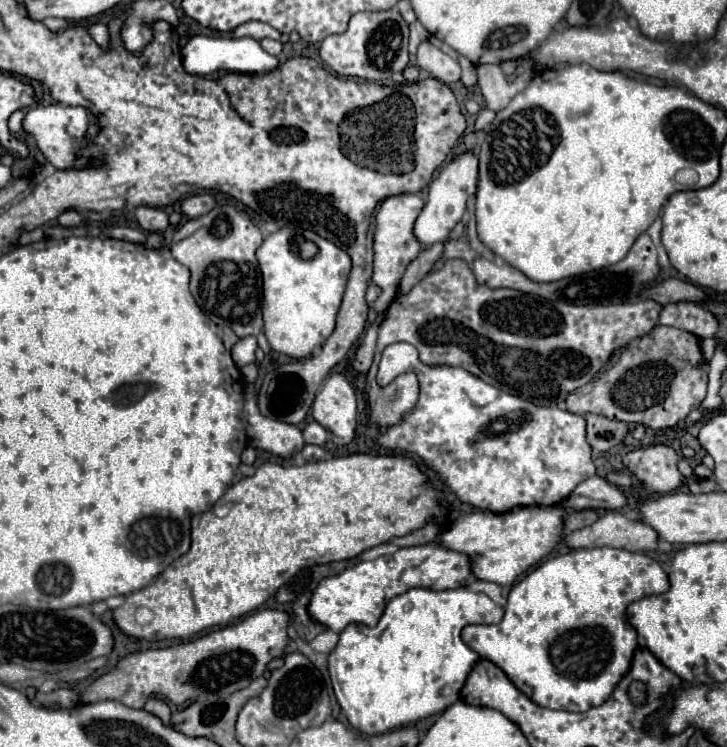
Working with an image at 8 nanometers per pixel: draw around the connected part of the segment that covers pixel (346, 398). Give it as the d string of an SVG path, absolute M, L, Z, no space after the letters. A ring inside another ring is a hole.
M330 374L312 406L314 420L330 432L336 446L352 442L357 427L357 395L342 374Z

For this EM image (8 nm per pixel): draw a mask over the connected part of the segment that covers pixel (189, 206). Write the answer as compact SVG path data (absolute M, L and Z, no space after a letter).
M196 194L196 196L188 196L182 202L182 214L186 214L188 218L198 218L208 214L212 208L216 208L216 198L212 194Z

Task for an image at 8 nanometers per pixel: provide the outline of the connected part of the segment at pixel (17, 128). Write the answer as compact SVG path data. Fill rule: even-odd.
M18 110L18 112L14 112L12 116L10 116L10 132L14 132L14 134L20 134L24 140L28 140L30 138L30 134L22 128L22 120L24 120L24 112L22 110Z

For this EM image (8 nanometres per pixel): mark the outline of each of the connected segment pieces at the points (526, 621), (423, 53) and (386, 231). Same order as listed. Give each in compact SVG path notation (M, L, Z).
M616 548L569 550L542 562L510 590L506 614L500 624L466 626L462 640L482 658L502 668L512 684L534 704L552 710L586 712L592 706L600 706L630 668L636 649L636 630L626 620L626 606L648 594L662 594L666 590L666 572L646 553Z
M430 42L420 44L416 58L418 58L418 66L428 74L432 74L434 78L438 78L440 82L452 84L460 80L460 64L442 50L438 50L436 46L432 46Z
M398 194L398 196L390 196L388 200L384 200L380 210L376 212L374 276L372 276L372 282L382 288L380 298L372 304L372 308L376 312L384 312L390 306L390 302L396 296L396 288L400 284L402 274L406 272L408 264L412 260L416 260L418 254L422 252L422 244L414 236L414 222L416 222L418 214L422 212L422 208L424 208L424 200L418 194Z

